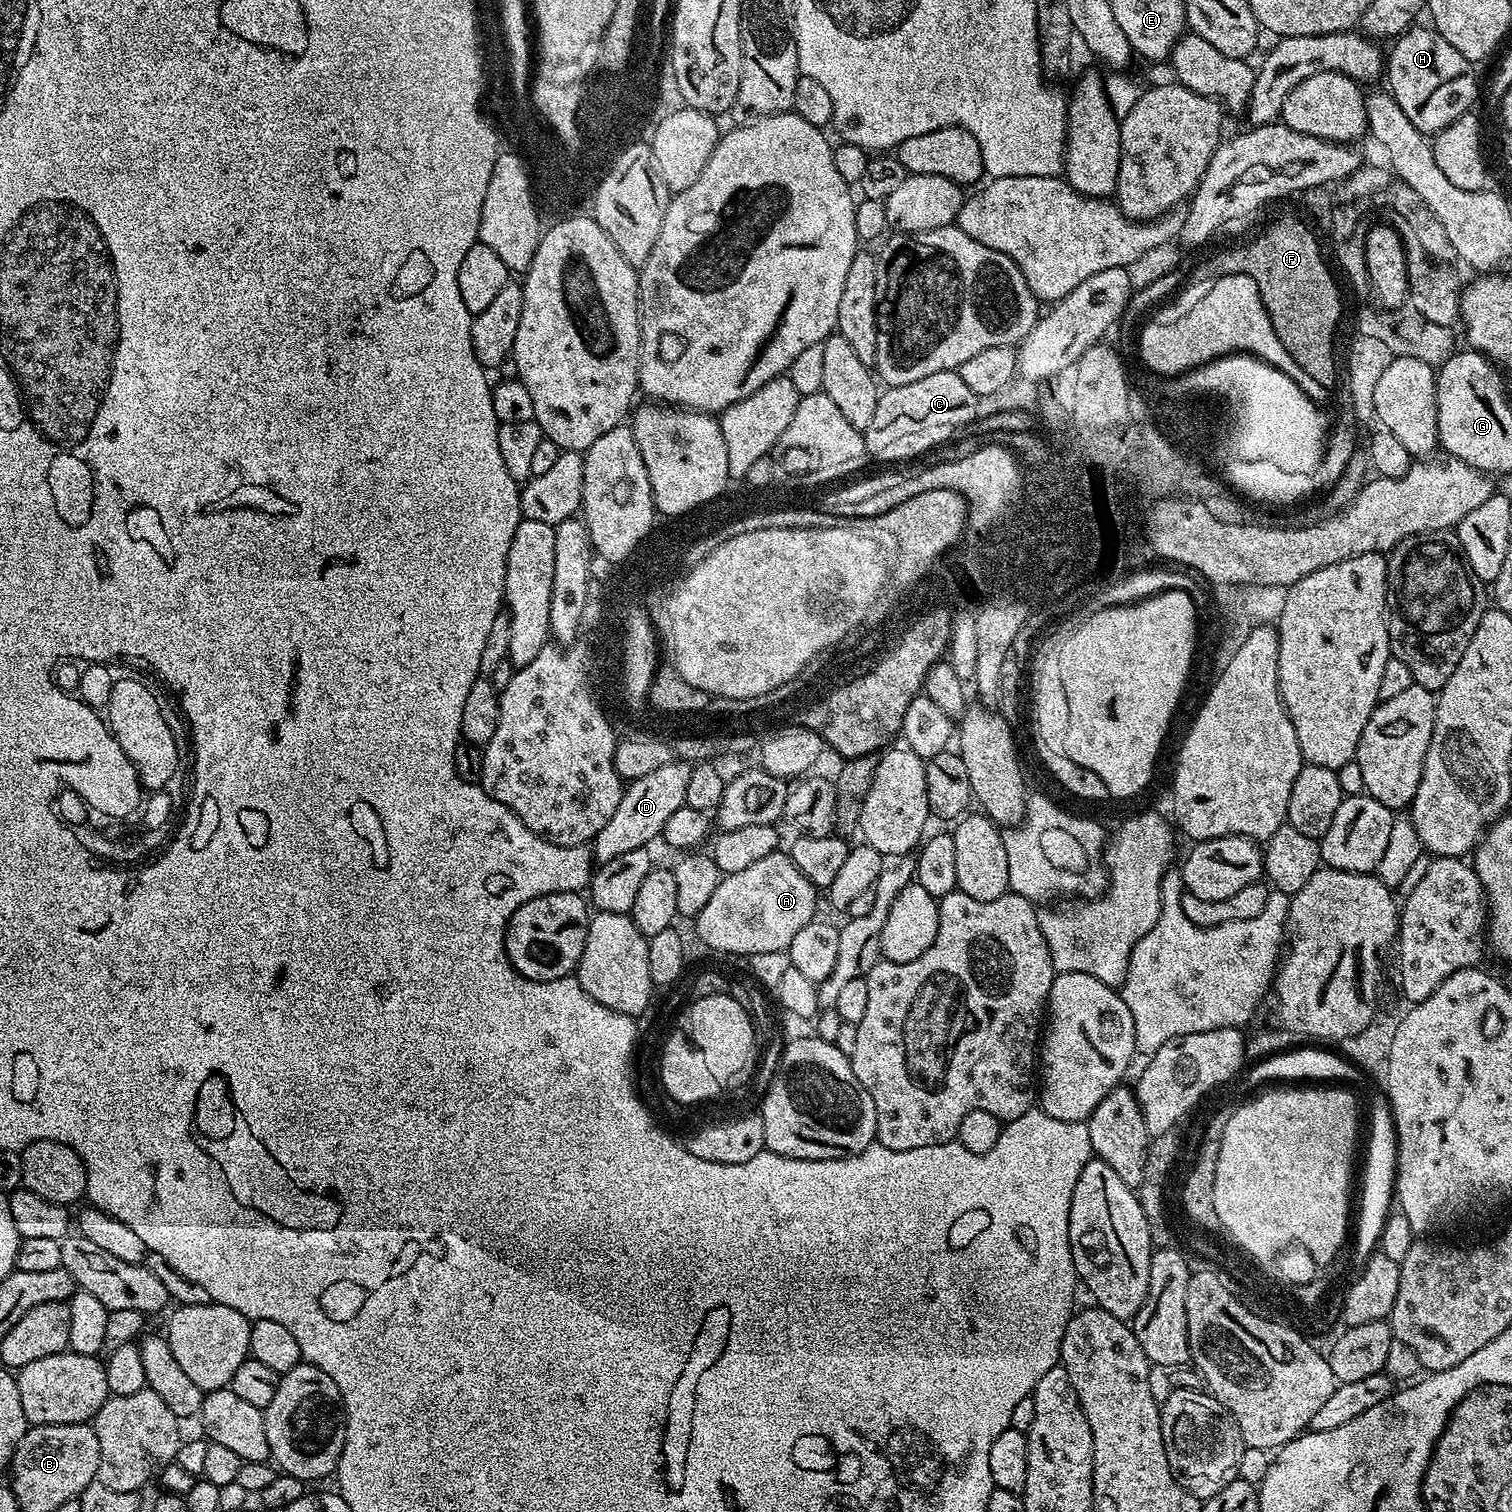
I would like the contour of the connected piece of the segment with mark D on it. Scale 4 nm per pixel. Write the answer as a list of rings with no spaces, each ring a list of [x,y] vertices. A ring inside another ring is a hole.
[[[674,758],[659,770],[650,770],[650,774],[631,781],[618,802],[618,810],[614,810],[614,818],[610,818],[610,822],[606,822],[606,826],[596,835],[595,859],[605,864],[610,862],[610,858],[618,858],[618,854],[630,854],[630,850],[651,845],[651,840],[663,833],[670,814],[685,807],[686,781],[690,779],[691,769],[691,763]]]

